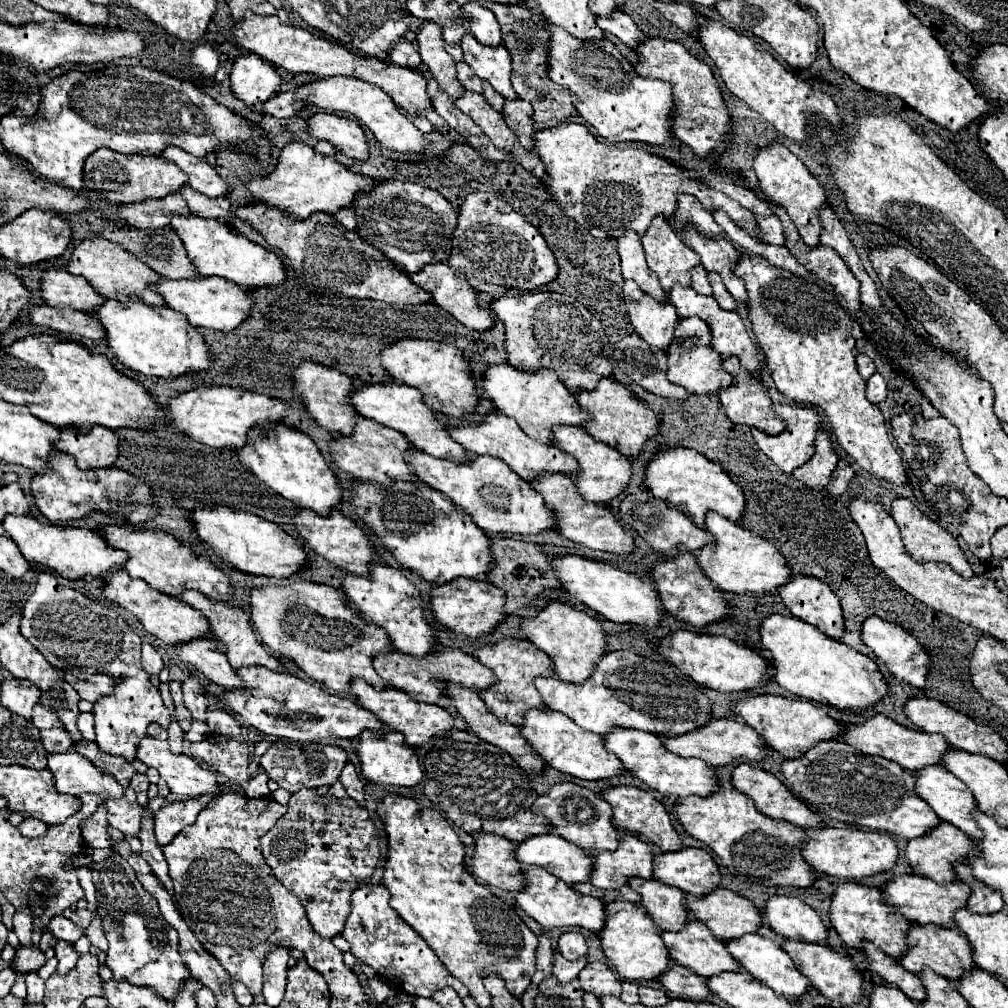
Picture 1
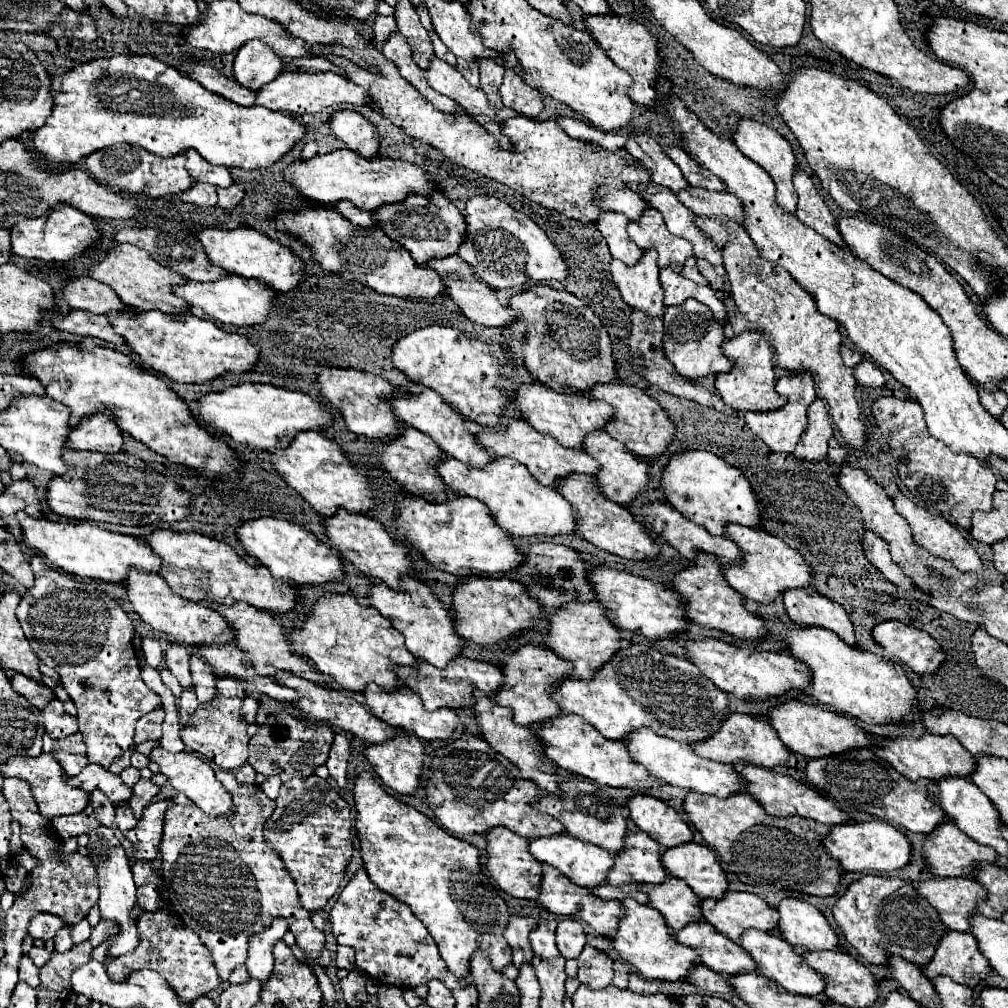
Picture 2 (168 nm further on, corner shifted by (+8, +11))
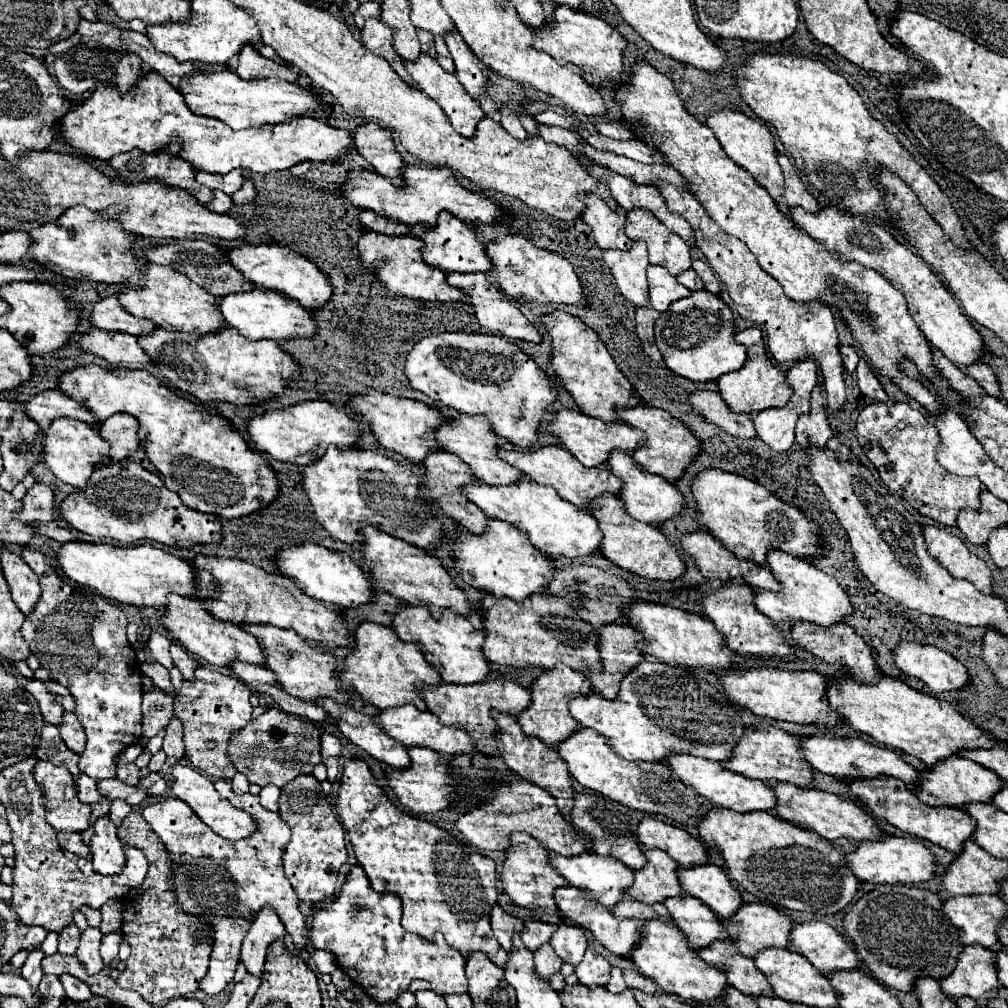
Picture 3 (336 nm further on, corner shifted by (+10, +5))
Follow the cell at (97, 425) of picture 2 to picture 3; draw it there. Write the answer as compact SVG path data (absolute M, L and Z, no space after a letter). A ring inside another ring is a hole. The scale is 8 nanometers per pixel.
M118 413L108 417L98 433L110 443L112 461L126 461L134 457L134 453L142 447L142 441L138 437L138 423L132 415Z

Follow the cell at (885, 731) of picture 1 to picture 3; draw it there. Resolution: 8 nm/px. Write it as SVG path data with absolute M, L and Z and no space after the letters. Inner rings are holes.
M952 755L940 763L936 763L932 769L924 771L922 773L922 781L918 787L914 787L914 793L924 801L924 803L930 803L932 807L960 807L964 809L968 805L968 801L980 801L980 803L992 803L996 791L1000 791L1004 787L1004 781L984 769L982 765L974 763L974 761L968 761L968 759L962 759L958 755Z

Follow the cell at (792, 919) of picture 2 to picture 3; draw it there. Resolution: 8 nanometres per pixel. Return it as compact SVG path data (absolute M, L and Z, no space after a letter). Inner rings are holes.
M802 923L792 929L790 949L804 955L820 973L858 969L858 955L850 943L826 923Z

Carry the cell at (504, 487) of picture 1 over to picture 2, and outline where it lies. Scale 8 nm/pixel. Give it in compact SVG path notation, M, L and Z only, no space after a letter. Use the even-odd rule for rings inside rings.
M446 457L442 461L436 463L436 473L442 475L442 481L456 493L460 495L468 495L468 497L474 497L478 501L482 501L488 509L490 509L490 515L492 519L510 535L514 537L534 537L534 535L558 535L558 533L572 533L574 531L574 515L576 515L576 509L566 501L562 499L562 495L552 489L552 487L544 487L544 485L538 485L538 481L528 473L528 469L524 465L520 465L518 461L514 459L508 459L508 457L498 457L498 459L492 459L484 469L474 469L458 459L452 459L452 457Z

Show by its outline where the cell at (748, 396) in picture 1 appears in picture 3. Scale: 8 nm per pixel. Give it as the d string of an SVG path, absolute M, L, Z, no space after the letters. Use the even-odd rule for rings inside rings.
M750 327L744 331L738 331L734 335L736 343L742 343L748 349L748 357L742 369L722 375L718 379L720 395L728 403L728 407L736 413L758 413L770 407L784 407L792 395L792 389L786 385L786 371L772 363L772 359L766 353L762 333L758 327Z

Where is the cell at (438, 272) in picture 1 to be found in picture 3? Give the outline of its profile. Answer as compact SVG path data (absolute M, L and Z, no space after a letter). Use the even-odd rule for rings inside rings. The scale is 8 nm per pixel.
M448 273L446 281L452 287L458 287L458 289L468 293L468 301L472 303L472 307L476 311L476 319L480 321L482 327L486 327L490 331L498 331L510 339L522 339L528 343L540 343L542 341L540 331L520 313L520 309L496 285L492 285L488 281L488 277L484 273Z

